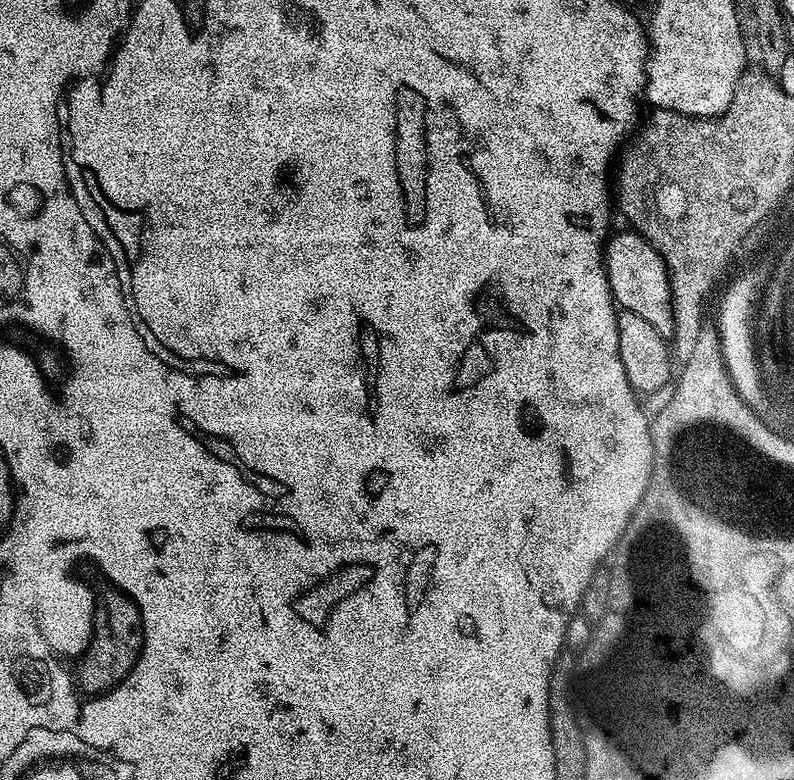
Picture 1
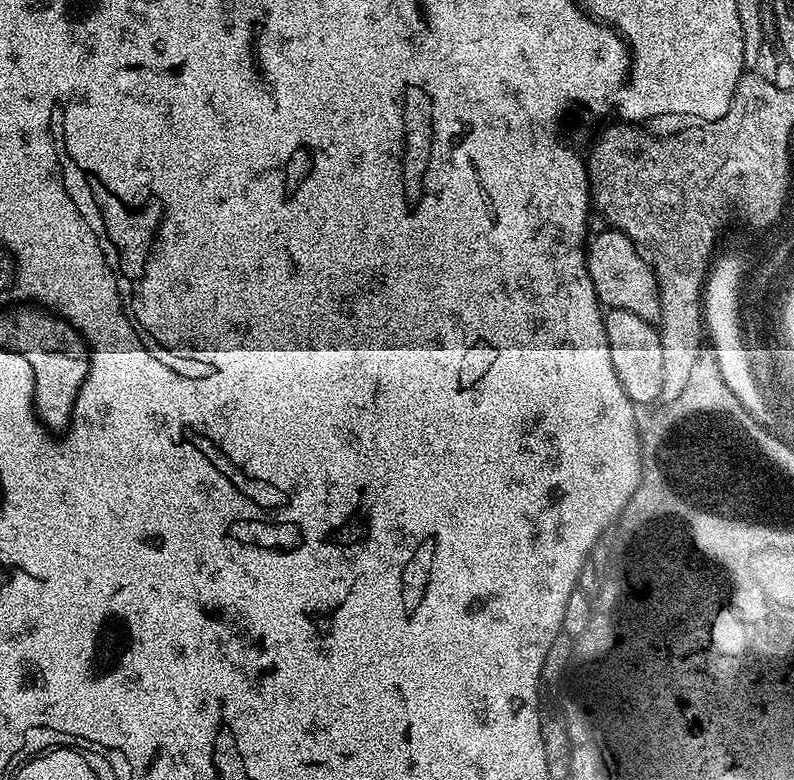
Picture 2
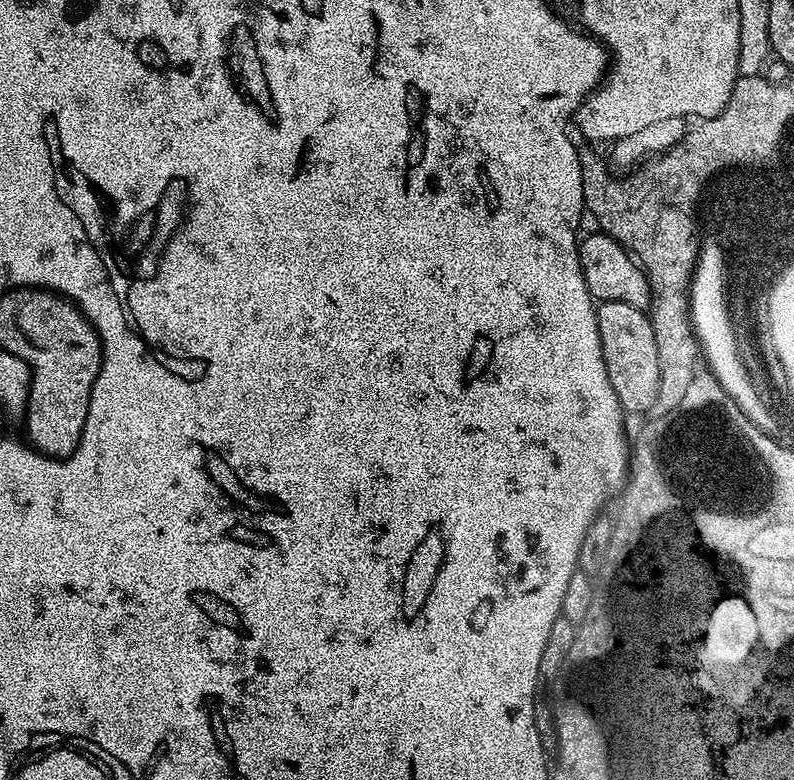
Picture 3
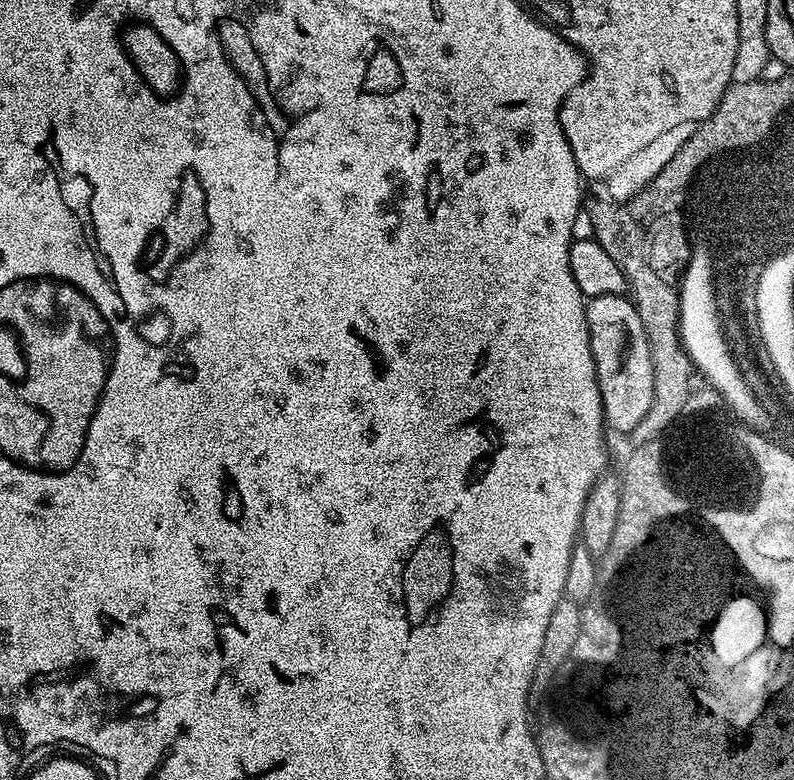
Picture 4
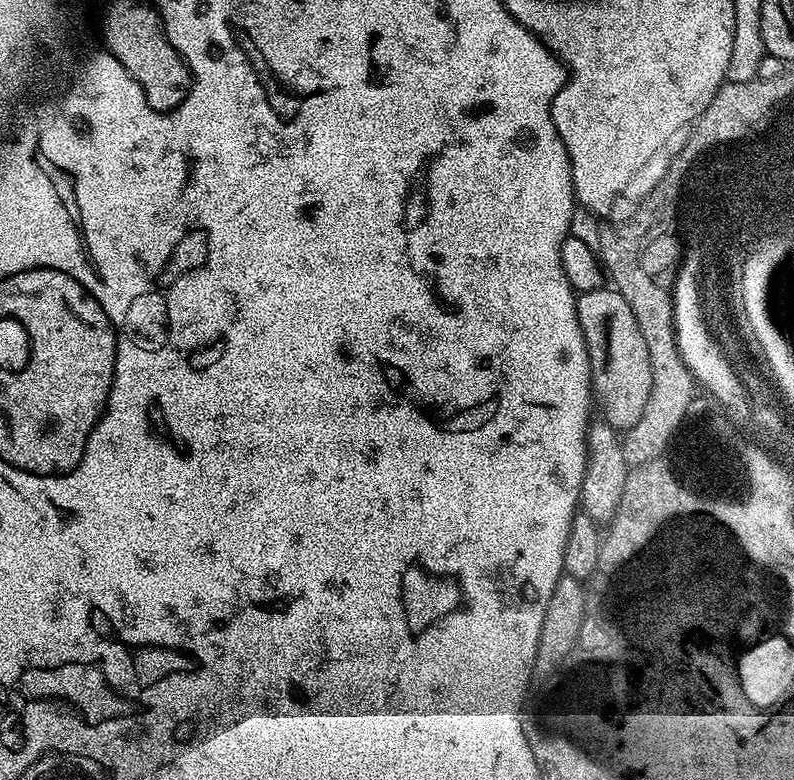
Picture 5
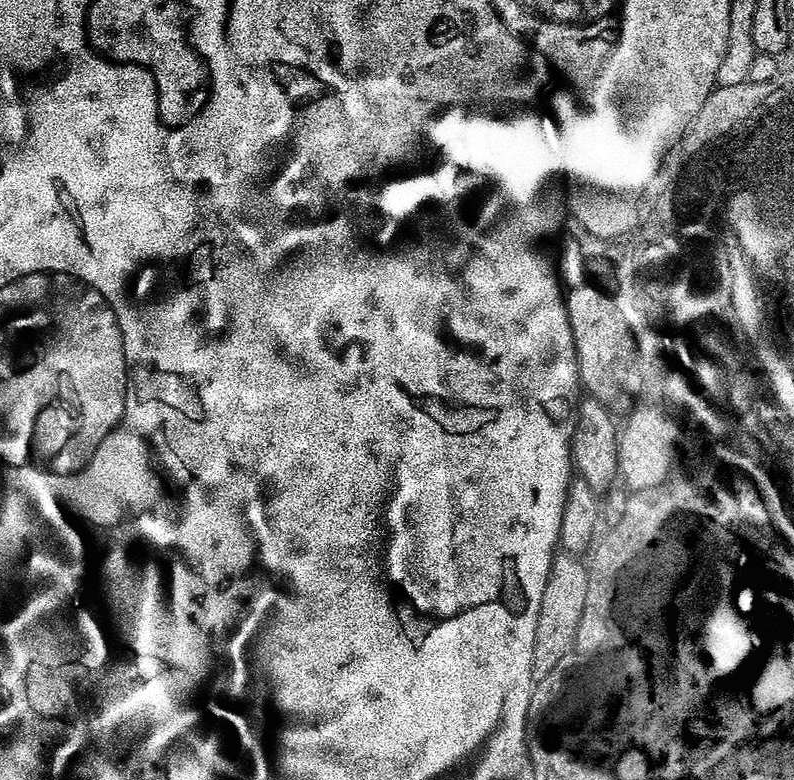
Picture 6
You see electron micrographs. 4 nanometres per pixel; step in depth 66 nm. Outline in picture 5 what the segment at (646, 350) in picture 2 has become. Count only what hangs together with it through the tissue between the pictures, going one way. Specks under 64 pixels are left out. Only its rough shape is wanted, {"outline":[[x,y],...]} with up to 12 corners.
{"outline":[[612,286],[576,298],[602,420],[642,418],[646,341]]}

